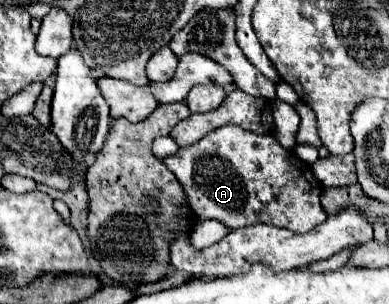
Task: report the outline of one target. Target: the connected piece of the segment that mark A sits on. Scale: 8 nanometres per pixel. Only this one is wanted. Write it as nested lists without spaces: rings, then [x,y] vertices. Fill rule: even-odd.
[[[226,125],[208,133],[196,145],[178,149],[178,153],[164,159],[164,165],[184,187],[188,205],[198,221],[216,219],[228,229],[272,223],[304,233],[328,217],[320,205],[322,187],[310,165],[300,163],[274,135],[256,135],[238,125]]]

